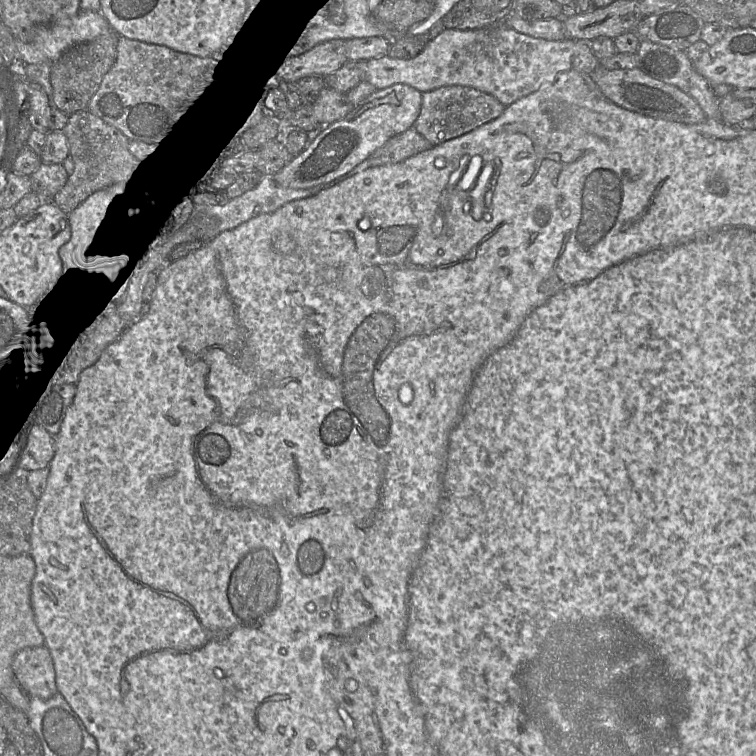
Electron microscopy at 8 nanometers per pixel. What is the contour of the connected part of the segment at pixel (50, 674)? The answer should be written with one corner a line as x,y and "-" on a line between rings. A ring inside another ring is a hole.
45,645
20,650
12,669
15,680
30,697
48,700
57,694
54,665

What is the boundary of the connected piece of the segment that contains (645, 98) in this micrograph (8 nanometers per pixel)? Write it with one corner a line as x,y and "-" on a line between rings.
599,65
590,77
605,97
626,110
689,125
701,124
707,120
704,111
694,98
674,85
650,77
638,67
608,70

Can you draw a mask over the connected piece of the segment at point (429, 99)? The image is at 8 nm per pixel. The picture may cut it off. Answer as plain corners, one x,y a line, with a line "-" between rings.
444,86
422,93
420,113
414,129
432,145
469,133
481,125
499,117
505,109
492,95
465,86

